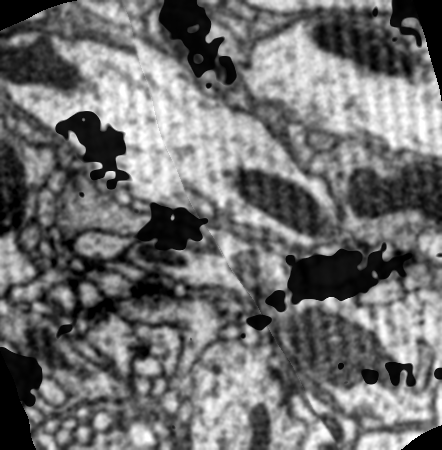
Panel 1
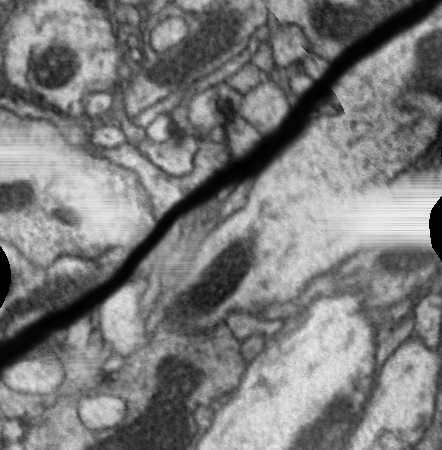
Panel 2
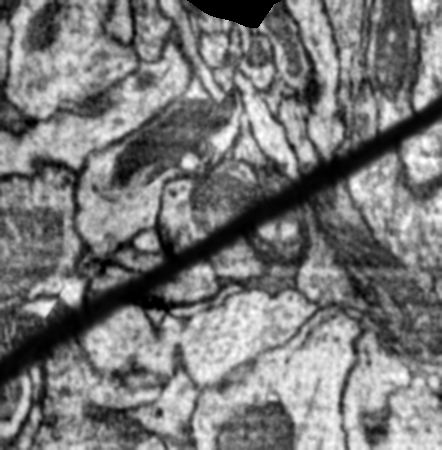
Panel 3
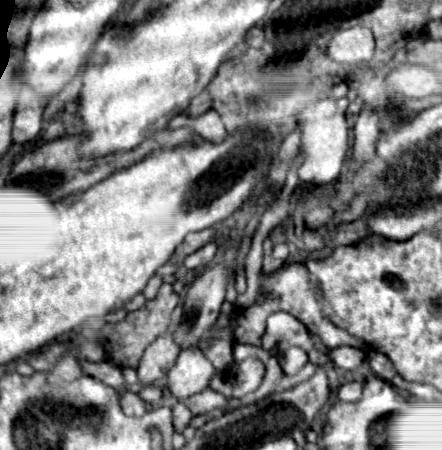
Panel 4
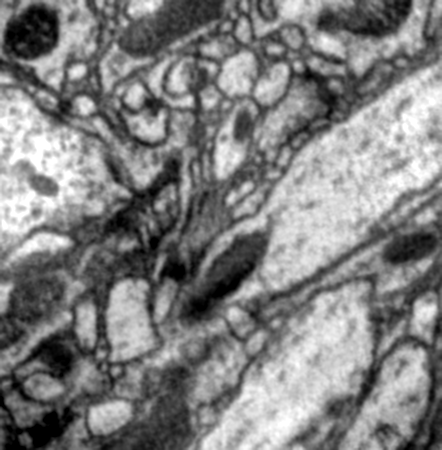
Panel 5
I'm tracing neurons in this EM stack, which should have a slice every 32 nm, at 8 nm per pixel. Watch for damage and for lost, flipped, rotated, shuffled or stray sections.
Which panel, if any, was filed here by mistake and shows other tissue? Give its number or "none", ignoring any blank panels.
3

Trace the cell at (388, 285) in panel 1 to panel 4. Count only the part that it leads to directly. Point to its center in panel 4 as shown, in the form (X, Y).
(365, 132)

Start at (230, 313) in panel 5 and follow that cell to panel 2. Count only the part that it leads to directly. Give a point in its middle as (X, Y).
(242, 326)

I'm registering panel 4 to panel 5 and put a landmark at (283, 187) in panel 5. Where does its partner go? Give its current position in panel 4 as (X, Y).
(156, 257)

